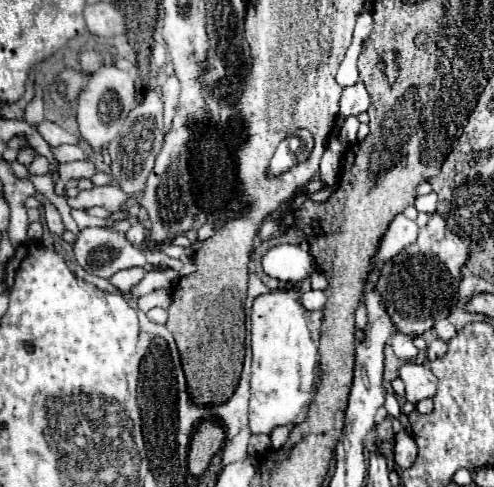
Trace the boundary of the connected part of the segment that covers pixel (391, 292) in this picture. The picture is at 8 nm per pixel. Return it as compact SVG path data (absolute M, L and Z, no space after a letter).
M432 215L428 225L420 229L418 239L400 255L390 259L382 269L378 289L382 291L384 305L396 329L404 335L422 335L432 329L438 319L448 317L458 301L460 267L466 263L470 247L466 239L446 229L442 215Z

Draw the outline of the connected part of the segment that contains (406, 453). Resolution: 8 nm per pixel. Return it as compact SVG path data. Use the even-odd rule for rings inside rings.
M408 431L396 433L394 441L396 441L396 445L394 445L394 459L396 459L398 469L404 471L404 469L408 469L408 467L416 461L418 449L416 449L414 437L412 437Z

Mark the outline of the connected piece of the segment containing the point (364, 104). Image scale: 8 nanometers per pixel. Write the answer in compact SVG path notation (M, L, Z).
M358 81L354 86L344 87L342 99L340 99L340 113L338 113L338 123L348 119L350 115L360 115L370 107L370 95L364 87L362 81Z

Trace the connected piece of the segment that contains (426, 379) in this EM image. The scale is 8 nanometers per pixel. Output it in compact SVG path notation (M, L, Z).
M404 363L400 367L400 371L398 371L398 377L406 385L406 401L410 401L414 405L418 401L426 399L426 397L434 397L436 395L438 379L434 377L434 373L426 365Z

